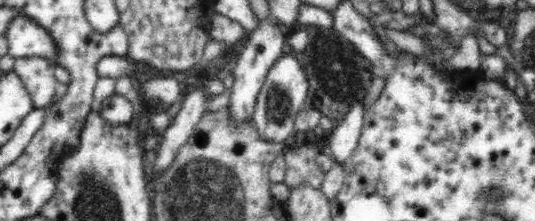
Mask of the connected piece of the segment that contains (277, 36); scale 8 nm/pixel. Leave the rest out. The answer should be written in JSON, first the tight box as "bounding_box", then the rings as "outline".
{"bounding_box":[229,20,285,123],"outline":[[[267,20],[260,21],[260,27],[249,31],[247,40],[249,40],[249,43],[241,51],[241,55],[237,59],[237,65],[235,65],[232,72],[234,83],[230,89],[229,111],[231,111],[231,119],[235,123],[245,123],[245,121],[252,119],[259,91],[261,91],[261,87],[267,79],[267,73],[269,73],[273,64],[284,55],[283,51],[285,51],[285,35],[281,33],[281,27],[273,25],[273,23],[267,23]]]}

